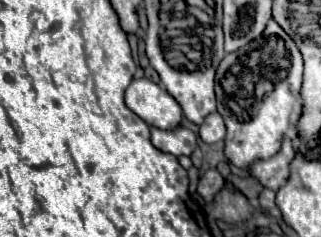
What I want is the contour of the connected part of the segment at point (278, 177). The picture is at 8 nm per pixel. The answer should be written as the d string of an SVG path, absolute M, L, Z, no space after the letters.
M286 137L282 149L270 157L268 161L258 161L252 165L252 175L260 179L260 183L272 191L278 191L286 185L290 177L290 163L294 157L294 149L290 145L290 137Z

